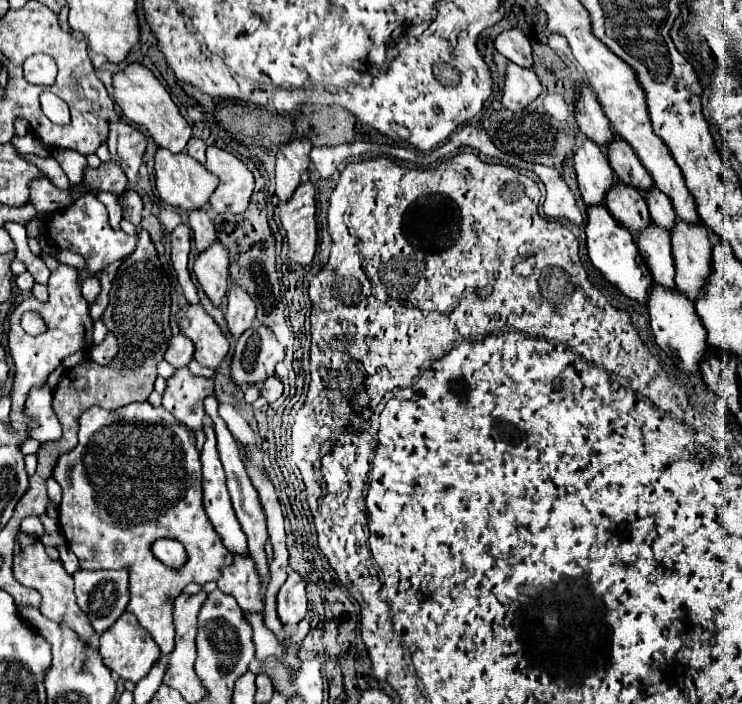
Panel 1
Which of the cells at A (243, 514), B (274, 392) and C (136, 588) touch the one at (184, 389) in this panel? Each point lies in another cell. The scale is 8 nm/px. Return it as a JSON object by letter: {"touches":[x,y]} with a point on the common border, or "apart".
{"A":{"touches":[203,402]},"B":"apart","C":{"touches":[177,419]}}

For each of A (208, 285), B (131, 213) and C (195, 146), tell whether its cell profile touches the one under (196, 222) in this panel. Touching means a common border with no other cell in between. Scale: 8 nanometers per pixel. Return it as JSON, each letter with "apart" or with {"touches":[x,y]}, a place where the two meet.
{"A":{"touches":[207,248]},"B":"apart","C":"apart"}

